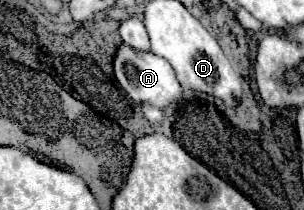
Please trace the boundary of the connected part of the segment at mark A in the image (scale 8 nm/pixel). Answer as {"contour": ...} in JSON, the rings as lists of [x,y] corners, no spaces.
{"contour":[[[122,45],[114,57],[114,73],[122,89],[138,103],[148,103],[158,109],[166,109],[170,103],[182,99],[182,87],[174,75],[170,63],[154,53],[138,53],[130,45]]]}

